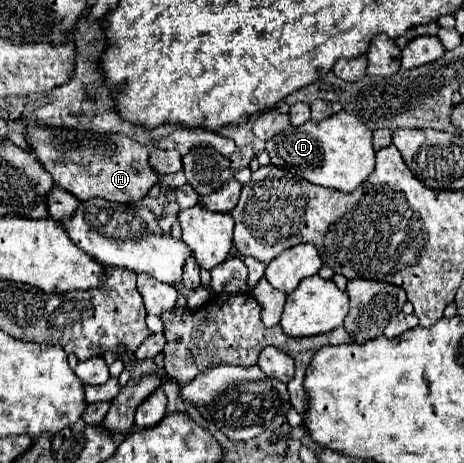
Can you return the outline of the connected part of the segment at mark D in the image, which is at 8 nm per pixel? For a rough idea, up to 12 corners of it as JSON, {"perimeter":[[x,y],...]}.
{"perimeter":[[341,110],[267,142],[271,164],[355,190],[375,168],[371,130]]}

